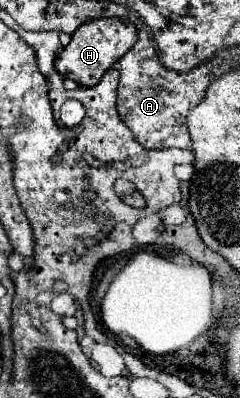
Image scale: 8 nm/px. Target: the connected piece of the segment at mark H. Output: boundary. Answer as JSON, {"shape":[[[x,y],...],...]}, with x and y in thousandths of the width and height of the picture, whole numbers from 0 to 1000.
{"shape":[[[413,45],[338,60],[296,90],[288,116],[238,146],[238,181],[271,196],[296,196],[329,216],[396,216],[421,191],[571,106],[571,75],[538,50],[504,45]]]}

